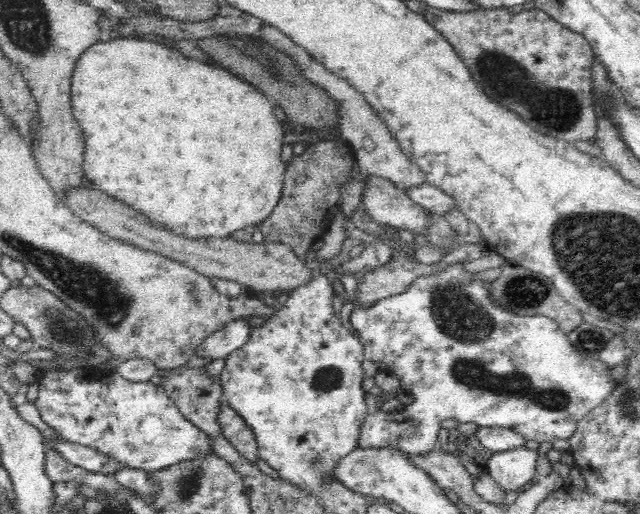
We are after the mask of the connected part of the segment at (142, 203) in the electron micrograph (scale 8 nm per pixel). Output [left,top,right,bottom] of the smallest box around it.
[71,37,287,240]

